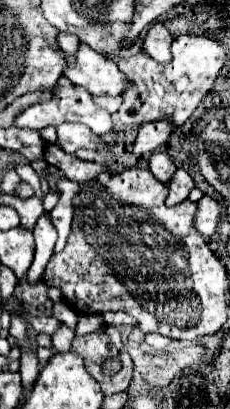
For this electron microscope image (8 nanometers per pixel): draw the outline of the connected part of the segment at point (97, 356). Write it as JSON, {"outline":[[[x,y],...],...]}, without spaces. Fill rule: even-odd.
{"outline":[[[102,325],[96,333],[74,337],[72,353],[80,355],[84,359],[84,367],[92,377],[122,377],[122,369],[128,365],[132,367],[132,363],[128,359],[122,361],[122,341],[120,341],[118,329],[108,327],[108,325]],[[108,359],[120,361],[122,369],[114,375],[106,375],[102,371],[102,367]]]}

